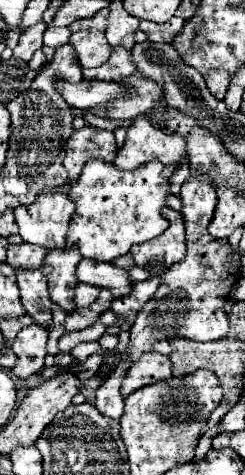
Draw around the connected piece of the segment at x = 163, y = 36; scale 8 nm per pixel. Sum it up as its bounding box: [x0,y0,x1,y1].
[140,16,184,42]

